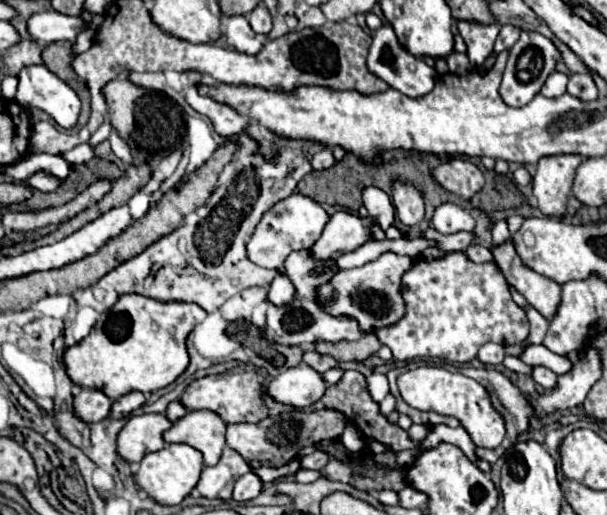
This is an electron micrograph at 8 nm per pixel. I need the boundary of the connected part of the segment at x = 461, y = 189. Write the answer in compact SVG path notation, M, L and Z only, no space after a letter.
M459 158L437 166L435 178L439 180L439 184L443 184L443 188L447 188L449 192L465 200L477 194L485 184L483 172L475 164L469 160L459 160Z

